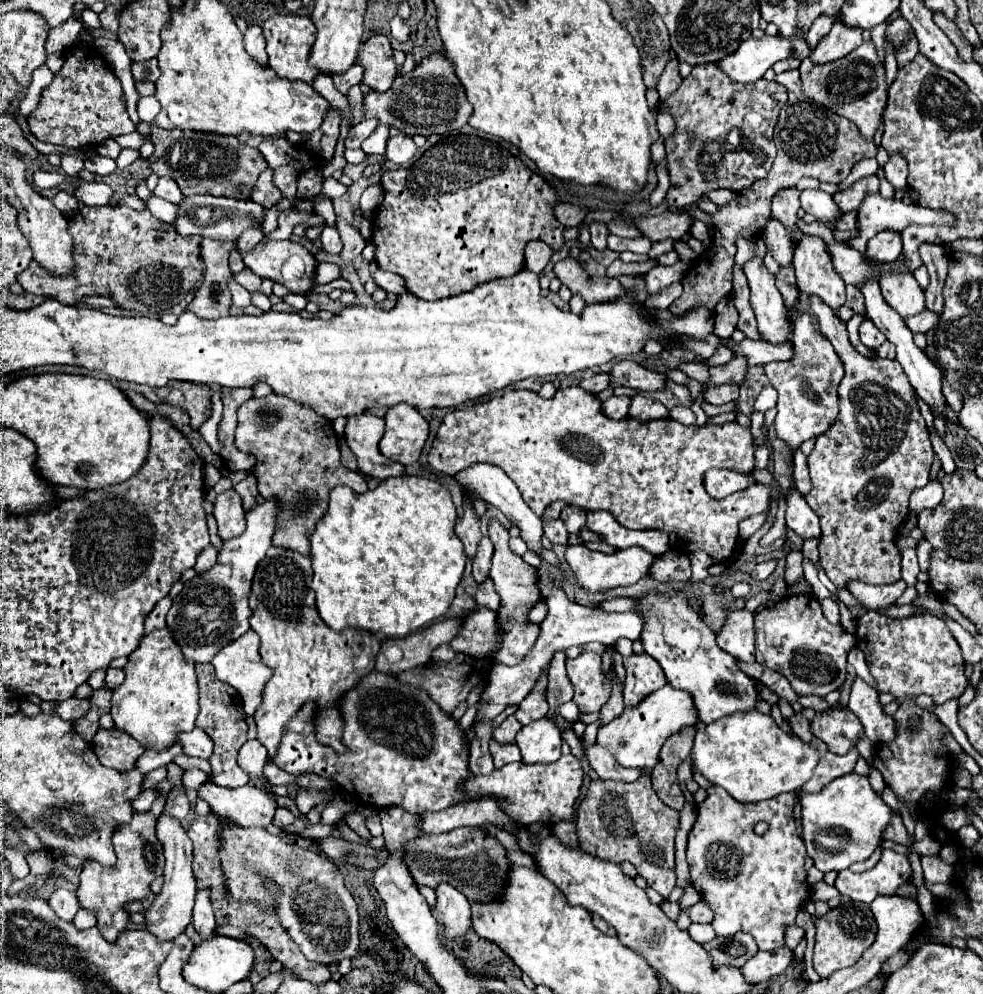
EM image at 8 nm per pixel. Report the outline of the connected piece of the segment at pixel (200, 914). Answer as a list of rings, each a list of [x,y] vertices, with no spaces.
[[[197,890],[195,894],[195,906],[193,906],[193,926],[197,934],[203,940],[209,940],[215,936],[215,916],[211,908],[211,898],[209,890]]]

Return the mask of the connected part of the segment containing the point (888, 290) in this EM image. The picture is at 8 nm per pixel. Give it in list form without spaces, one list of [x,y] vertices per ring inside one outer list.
[[[897,268],[895,272],[883,272],[879,276],[881,294],[891,308],[899,312],[899,316],[907,318],[925,310],[925,296],[919,288],[917,280],[905,268]]]

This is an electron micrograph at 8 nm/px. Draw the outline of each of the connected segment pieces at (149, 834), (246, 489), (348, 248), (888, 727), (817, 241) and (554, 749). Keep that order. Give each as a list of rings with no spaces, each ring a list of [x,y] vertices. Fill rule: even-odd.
[[[157,798],[147,812],[133,812],[131,822],[117,824],[111,838],[113,850],[117,854],[115,866],[107,868],[95,860],[83,862],[81,886],[77,890],[77,898],[81,908],[93,910],[97,914],[97,928],[101,930],[101,936],[107,942],[115,942],[119,932],[123,932],[129,922],[129,912],[123,908],[123,904],[151,896],[149,884],[153,878],[161,876],[163,856],[161,856],[161,844],[157,844],[157,838],[155,838],[155,822],[163,806],[165,806],[165,798]]]
[[[251,472],[247,474],[245,480],[241,480],[241,482],[235,486],[235,490],[239,492],[245,510],[251,508],[251,506],[255,506],[255,496],[257,496],[259,492],[257,492],[257,480],[255,480],[255,476],[253,476]]]
[[[337,216],[335,226],[337,226],[337,230],[341,234],[341,240],[343,240],[343,252],[341,252],[341,256],[343,256],[345,262],[351,262],[355,256],[359,256],[363,252],[365,240],[359,234],[359,230],[353,228],[351,224],[347,224],[341,216]]]
[[[855,676],[851,684],[851,698],[847,708],[861,720],[865,734],[873,742],[881,740],[893,740],[895,736],[895,724],[891,716],[883,714],[883,708],[877,700],[877,690],[871,688],[863,678]]]
[[[805,234],[801,238],[801,242],[797,244],[795,254],[793,254],[793,268],[795,268],[795,274],[797,274],[799,298],[797,298],[797,302],[791,308],[787,308],[787,318],[791,322],[795,322],[801,314],[807,314],[807,316],[811,316],[813,326],[819,324],[817,316],[813,314],[813,310],[809,306],[809,298],[811,296],[821,298],[821,302],[827,304],[829,308],[833,308],[833,312],[837,312],[845,304],[845,282],[833,272],[833,264],[829,262],[829,254],[825,252],[825,242],[821,238],[811,236],[811,234]]]
[[[537,720],[517,732],[517,746],[525,764],[549,764],[561,758],[561,730],[553,720]]]

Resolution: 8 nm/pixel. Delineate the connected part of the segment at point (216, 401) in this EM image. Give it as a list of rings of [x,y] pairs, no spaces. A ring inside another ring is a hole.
[[[221,388],[217,390],[212,397],[212,412],[211,416],[208,418],[207,422],[205,422],[198,430],[204,440],[209,444],[213,453],[220,457],[220,446],[217,436],[217,430],[219,422],[222,418],[222,403],[221,403]]]

